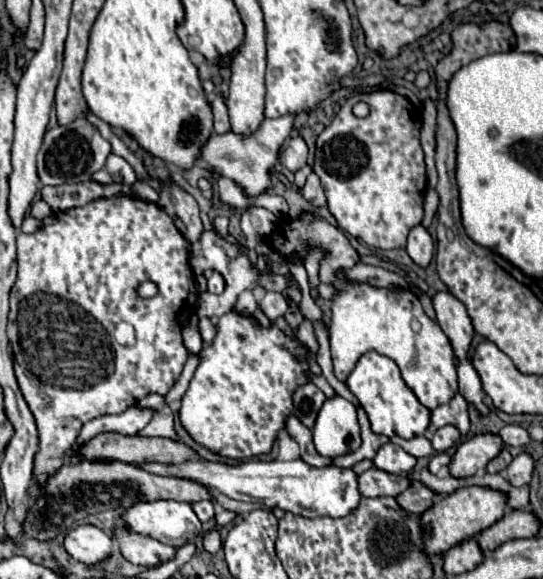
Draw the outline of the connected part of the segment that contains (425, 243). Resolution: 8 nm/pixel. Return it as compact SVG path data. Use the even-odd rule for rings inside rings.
M416 225L416 227L410 231L406 251L408 251L408 255L412 257L412 261L418 263L418 265L422 265L422 267L426 267L426 265L432 261L434 243L432 243L430 233L428 233L422 225Z

